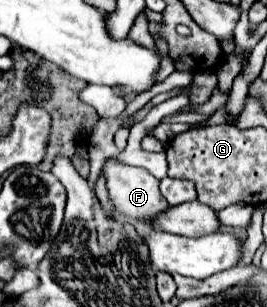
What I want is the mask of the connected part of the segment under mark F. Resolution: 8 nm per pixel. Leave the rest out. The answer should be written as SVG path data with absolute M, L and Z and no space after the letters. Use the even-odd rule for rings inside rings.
M107 158L103 164L103 176L105 176L105 186L115 210L127 218L147 224L151 218L155 218L155 214L169 208L169 204L165 204L165 198L159 192L159 180L151 176L145 168L123 164L117 158Z

